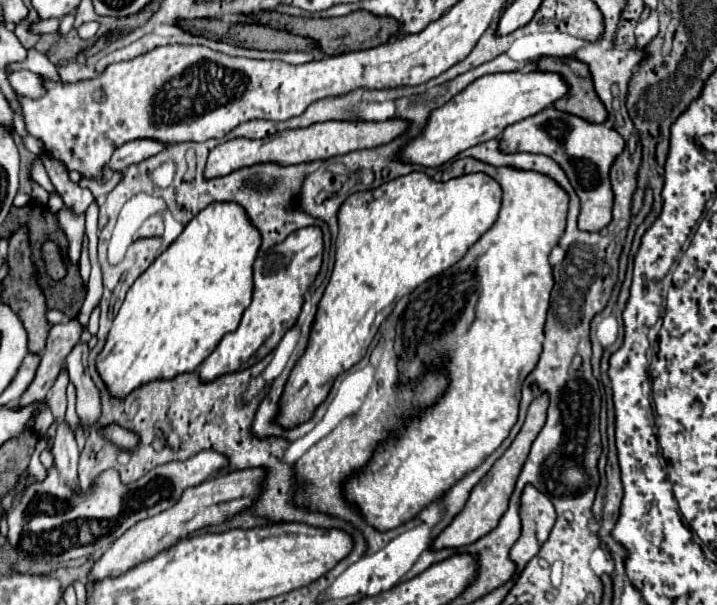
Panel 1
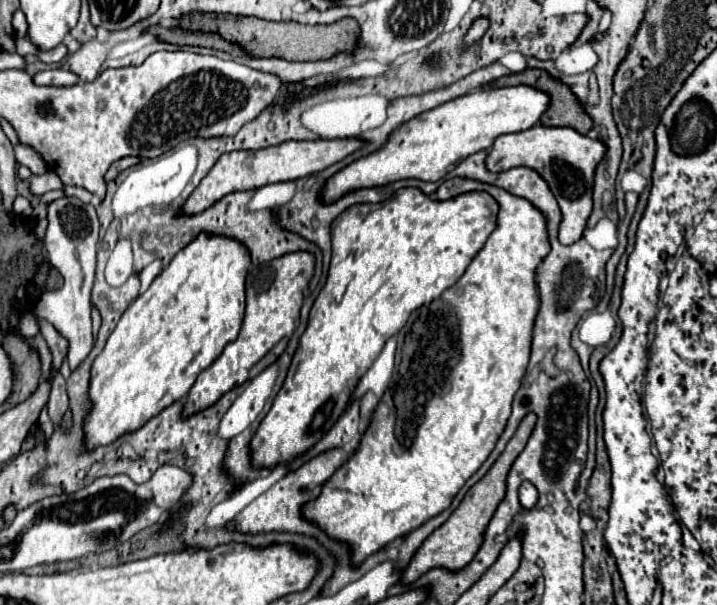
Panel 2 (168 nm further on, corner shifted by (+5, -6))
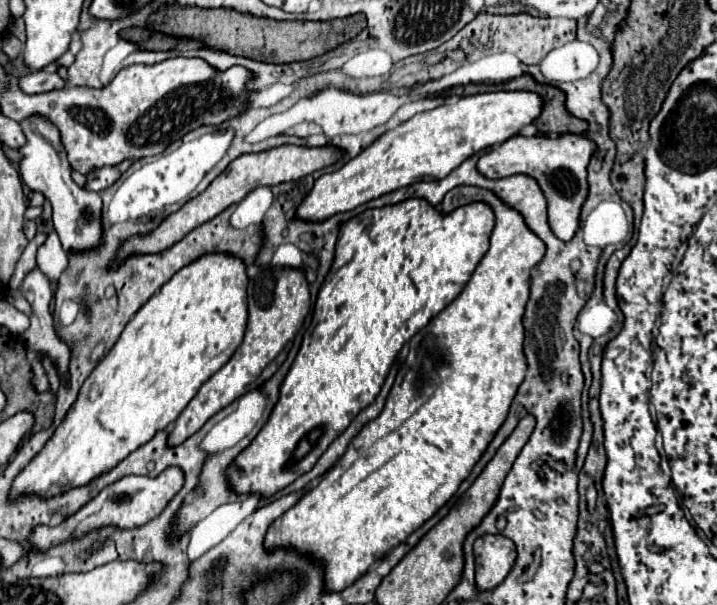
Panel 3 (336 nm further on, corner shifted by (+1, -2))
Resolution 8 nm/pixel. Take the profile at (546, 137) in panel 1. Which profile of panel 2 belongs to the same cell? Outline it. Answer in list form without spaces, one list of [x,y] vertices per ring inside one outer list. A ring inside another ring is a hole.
[[[535,124],[523,132],[499,136],[485,164],[491,172],[509,170],[515,166],[529,166],[537,170],[547,180],[563,212],[559,242],[573,244],[583,236],[583,228],[587,228],[587,220],[593,212],[591,184],[595,180],[595,168],[599,160],[603,160],[603,152],[607,152],[607,146],[599,138],[589,138],[585,134],[575,132],[573,128],[547,128]]]

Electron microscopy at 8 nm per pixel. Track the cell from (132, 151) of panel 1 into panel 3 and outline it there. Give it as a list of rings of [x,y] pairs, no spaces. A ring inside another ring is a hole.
[[[125,160],[117,166],[103,166],[103,168],[93,168],[87,174],[87,182],[85,182],[85,190],[93,190],[93,192],[101,192],[105,188],[109,188],[113,182],[119,180],[119,176],[131,166],[133,160]]]

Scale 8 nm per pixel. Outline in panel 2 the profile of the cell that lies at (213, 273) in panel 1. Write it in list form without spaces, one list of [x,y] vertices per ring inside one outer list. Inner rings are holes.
[[[195,236],[187,248],[173,256],[151,286],[129,304],[107,338],[103,352],[91,366],[89,396],[93,408],[85,420],[87,448],[111,444],[121,434],[141,428],[149,418],[189,392],[197,374],[205,370],[223,352],[225,344],[233,342],[239,334],[245,312],[245,276],[249,266],[251,258],[239,240],[227,240],[227,236]]]

